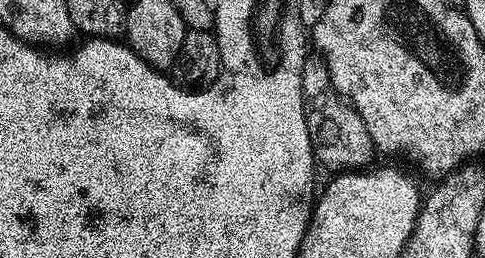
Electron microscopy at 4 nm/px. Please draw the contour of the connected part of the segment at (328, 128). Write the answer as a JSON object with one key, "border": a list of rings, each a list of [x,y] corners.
{"border":[[[306,56],[301,72],[301,94],[305,100],[307,131],[316,164],[333,169],[329,171],[355,171],[368,166],[372,162],[369,160],[375,157],[375,150],[371,135],[367,135],[367,123],[363,123],[359,111],[355,111],[353,102],[333,86],[324,57]]]}

